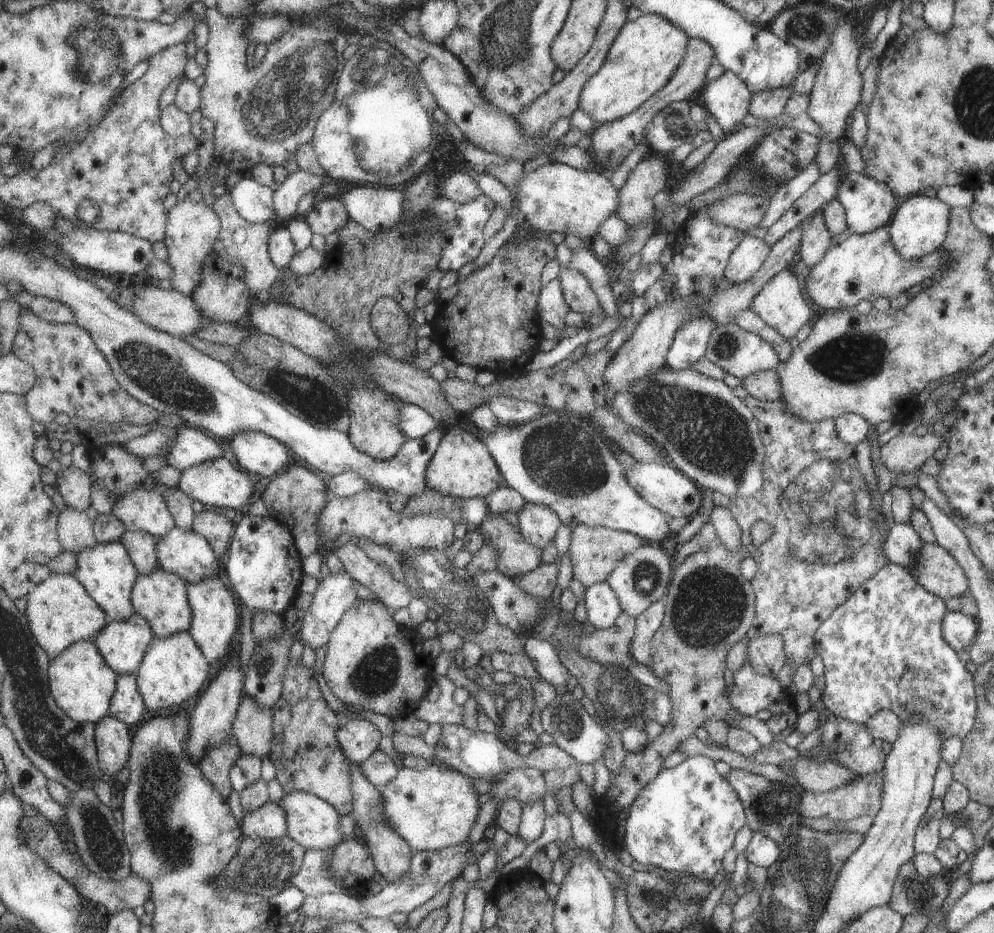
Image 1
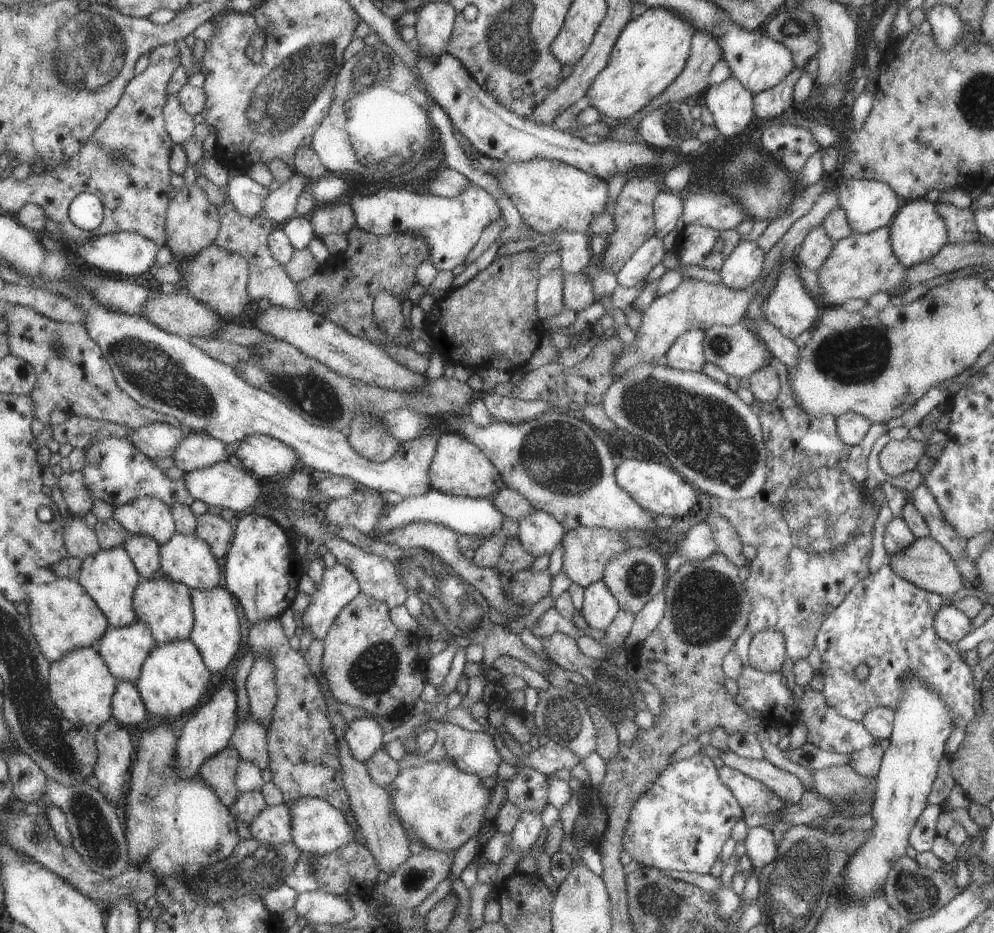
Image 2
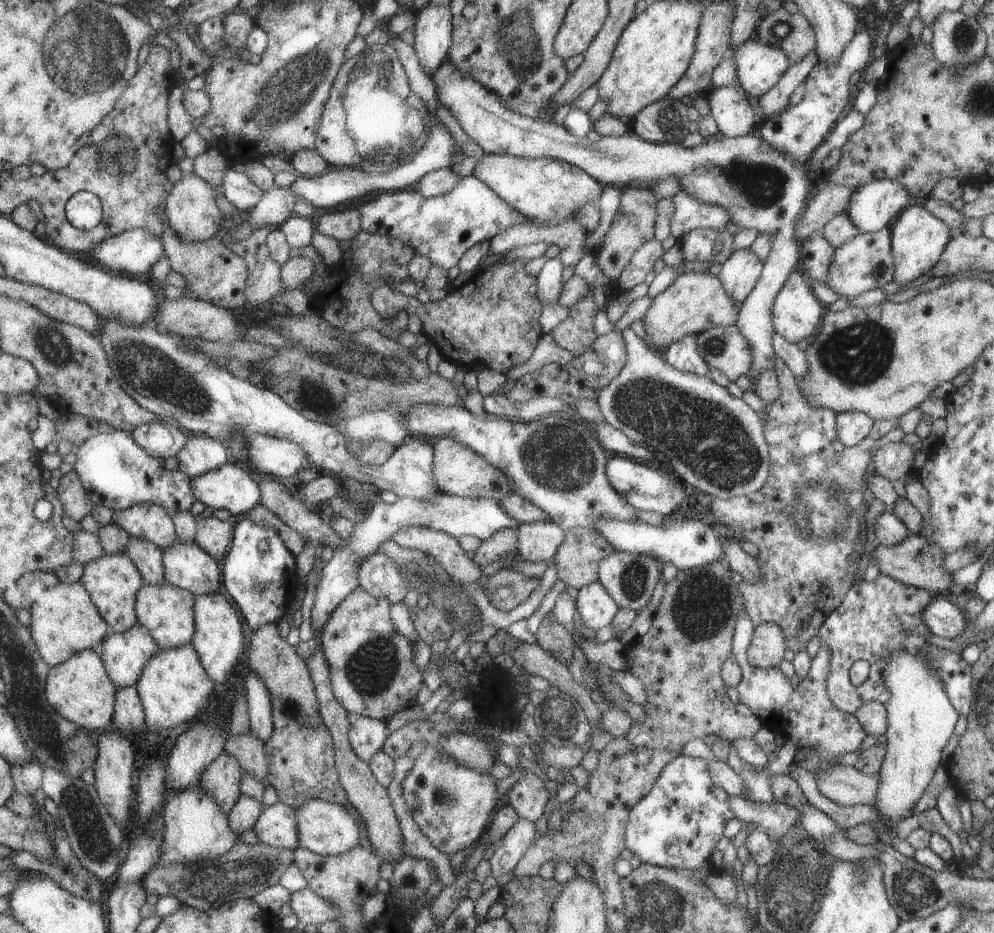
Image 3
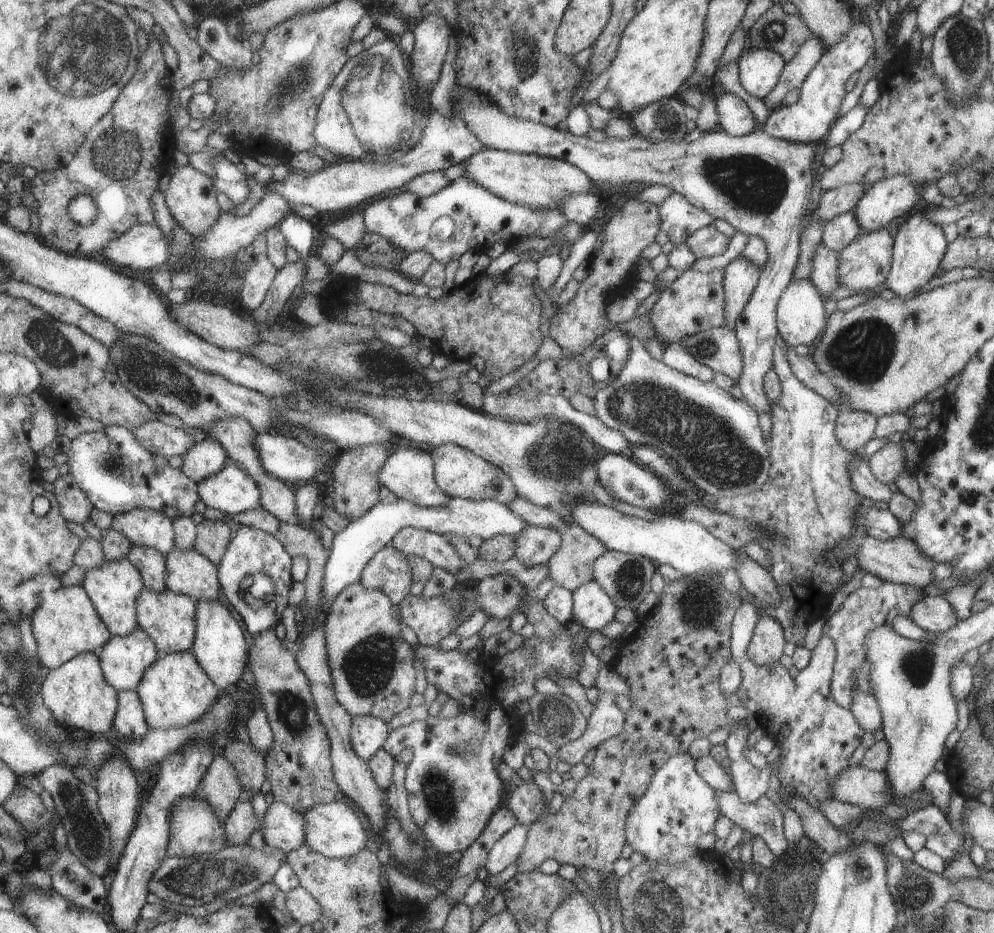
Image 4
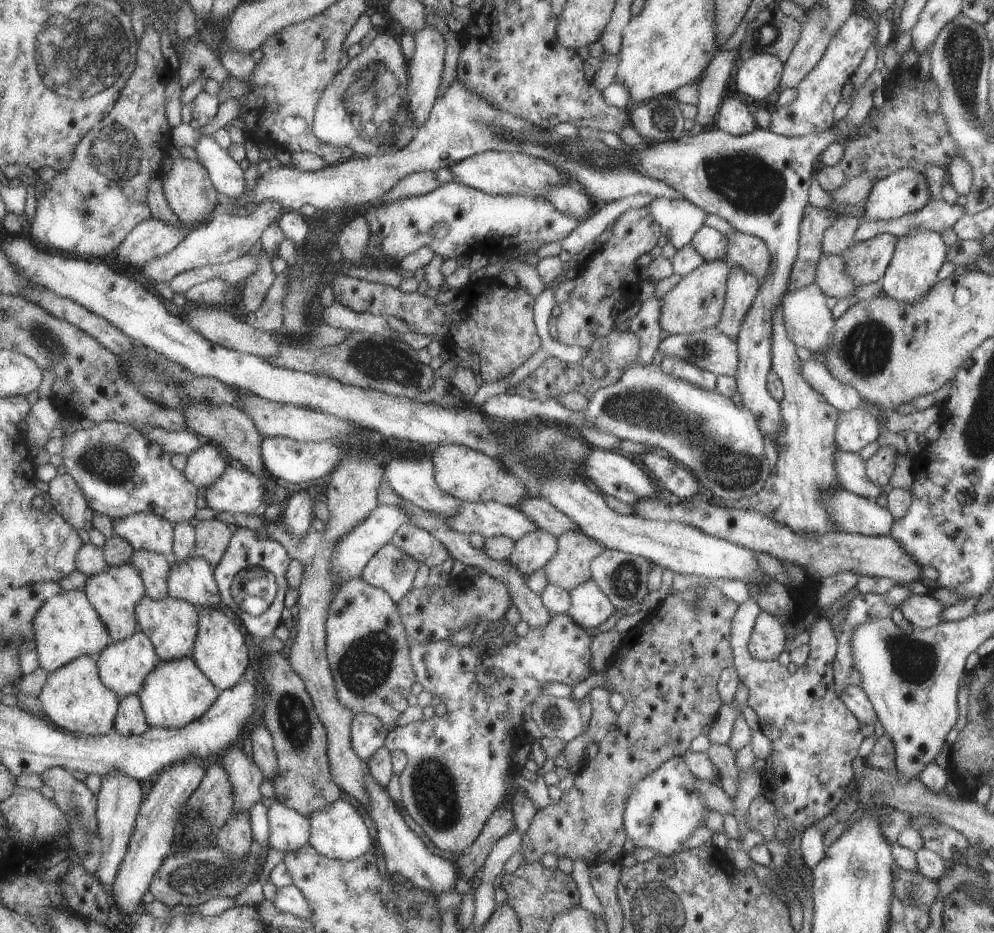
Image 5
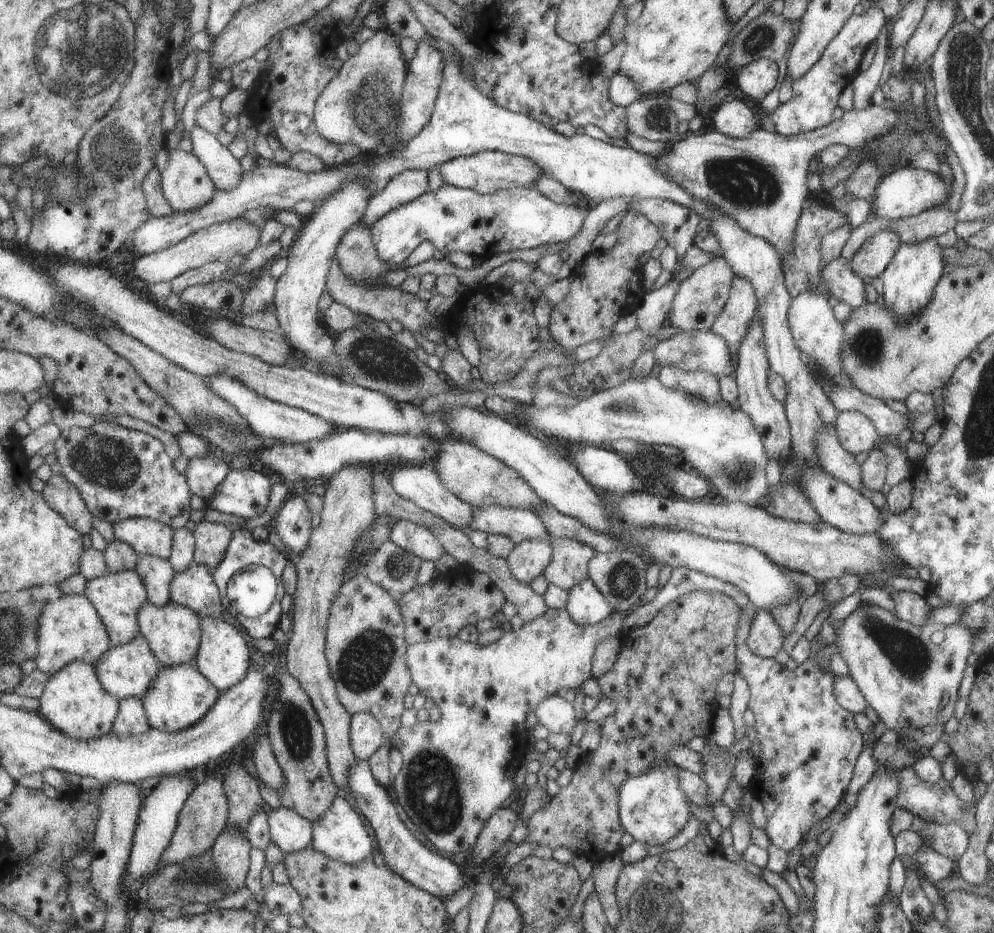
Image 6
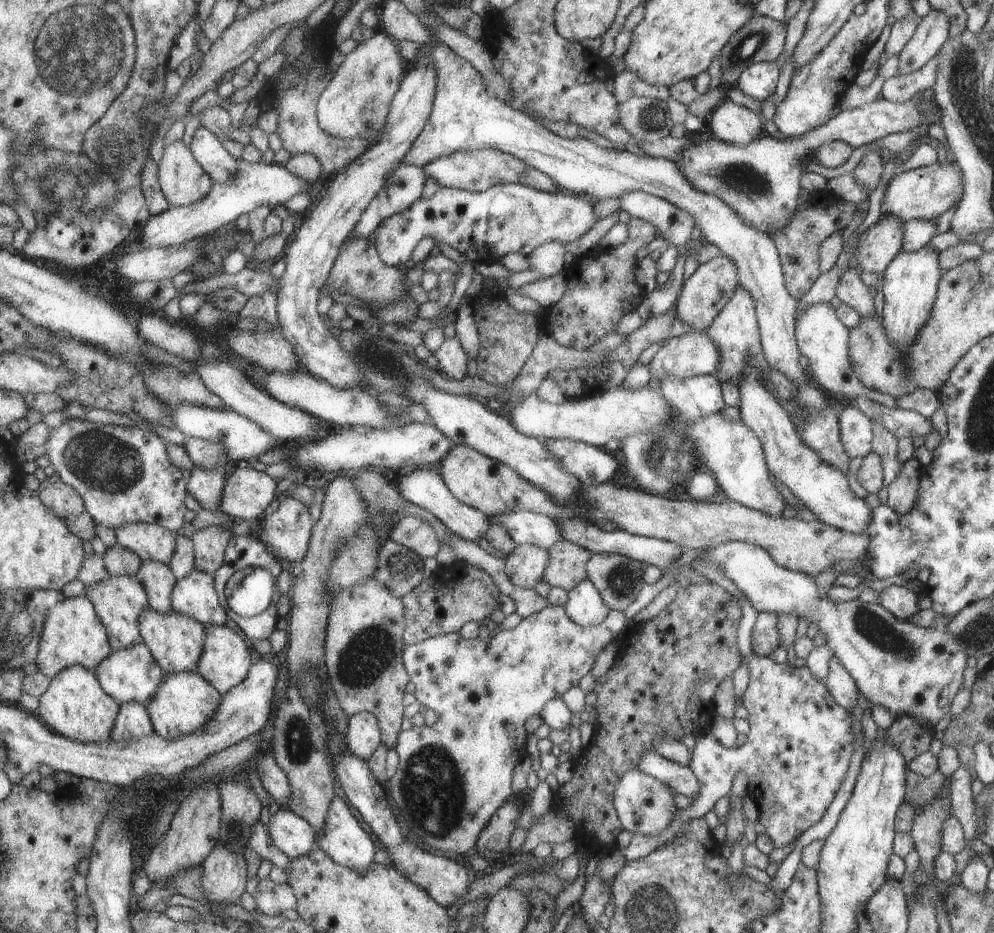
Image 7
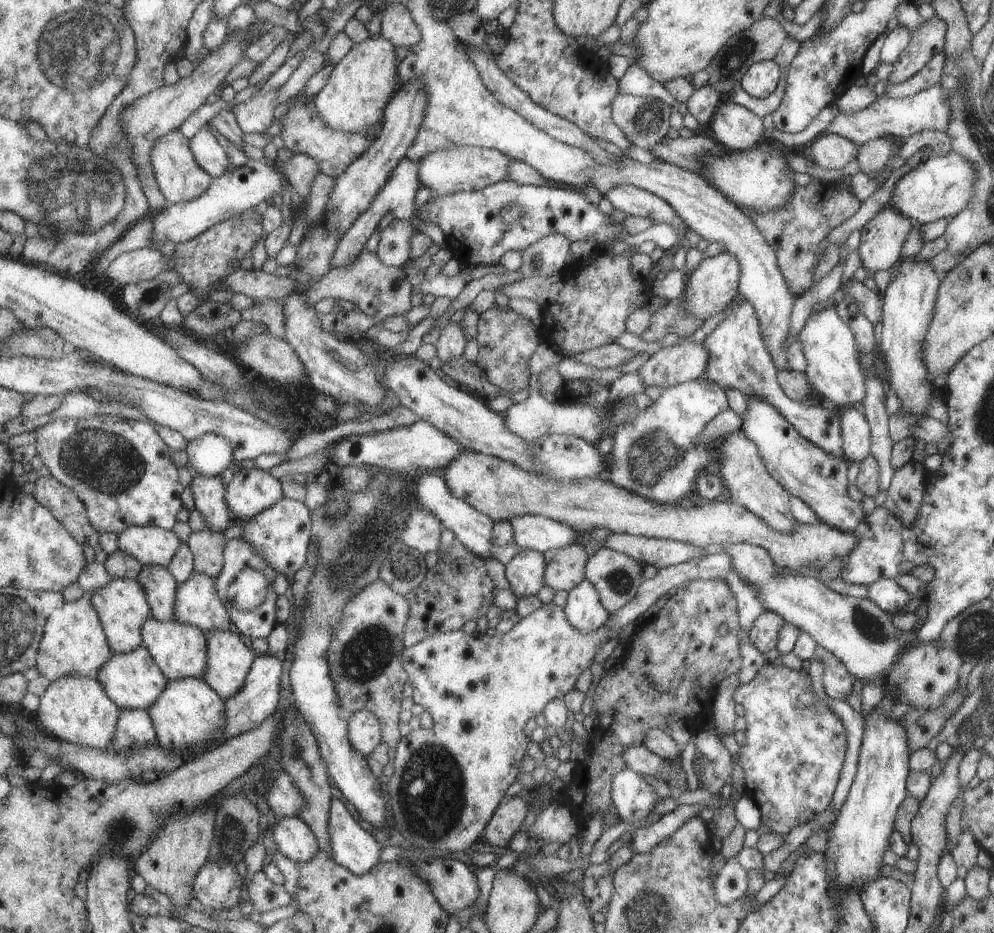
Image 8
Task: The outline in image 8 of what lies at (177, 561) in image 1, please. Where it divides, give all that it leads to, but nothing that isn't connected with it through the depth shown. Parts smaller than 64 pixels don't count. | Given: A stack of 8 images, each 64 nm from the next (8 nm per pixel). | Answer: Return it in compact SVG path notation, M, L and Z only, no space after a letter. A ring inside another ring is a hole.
M193 573L188 581L177 586L173 610L175 620L198 625L206 634L217 629L220 631L230 629L230 607L219 596L214 578L203 573Z

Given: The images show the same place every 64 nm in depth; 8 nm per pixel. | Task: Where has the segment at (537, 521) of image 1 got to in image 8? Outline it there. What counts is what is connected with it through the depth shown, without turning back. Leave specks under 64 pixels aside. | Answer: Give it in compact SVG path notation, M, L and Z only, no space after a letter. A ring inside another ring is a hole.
M520 549L505 565L503 575L508 579L510 590L521 596L536 595L545 585L544 573L547 561L540 551Z

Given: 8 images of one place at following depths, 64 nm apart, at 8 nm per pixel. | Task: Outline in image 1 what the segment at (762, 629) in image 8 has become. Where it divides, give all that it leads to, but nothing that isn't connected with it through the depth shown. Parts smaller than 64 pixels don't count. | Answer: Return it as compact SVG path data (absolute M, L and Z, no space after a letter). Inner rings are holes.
M764 635L751 639L747 656L752 668L759 675L776 679L780 668L786 664L784 643L785 640L780 635Z

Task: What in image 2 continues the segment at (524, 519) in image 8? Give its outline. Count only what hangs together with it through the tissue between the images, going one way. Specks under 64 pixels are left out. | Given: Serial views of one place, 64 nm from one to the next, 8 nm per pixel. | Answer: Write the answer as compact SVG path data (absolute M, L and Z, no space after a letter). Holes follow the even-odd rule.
M430 488L424 494L418 496L403 497L397 505L387 504L385 512L377 525L377 532L373 533L372 539L379 539L382 533L414 521L430 521L448 525L460 535L469 534L472 537L478 535L487 539L501 528L504 519L505 516L495 507L491 499L449 495ZM338 561L332 568L326 567L322 580L317 584L315 593L311 595L310 605L303 615L303 628L310 632L313 640L326 639L340 612L360 592L359 582L347 566L344 566L344 564Z

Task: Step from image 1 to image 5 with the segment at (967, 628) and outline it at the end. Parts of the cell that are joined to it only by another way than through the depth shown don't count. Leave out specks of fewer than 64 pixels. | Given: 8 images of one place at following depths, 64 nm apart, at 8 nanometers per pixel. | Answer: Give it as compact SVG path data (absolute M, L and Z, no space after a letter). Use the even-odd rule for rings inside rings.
M932 594L912 595L898 608L908 622L918 629L929 629L946 622L942 619L942 612L947 607Z

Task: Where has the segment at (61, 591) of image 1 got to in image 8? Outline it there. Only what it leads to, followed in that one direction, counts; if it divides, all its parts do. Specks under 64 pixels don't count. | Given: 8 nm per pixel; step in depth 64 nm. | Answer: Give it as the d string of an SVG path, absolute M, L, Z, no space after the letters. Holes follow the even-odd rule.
M87 593L78 601L68 601L58 608L47 623L47 631L39 652L38 669L50 680L63 676L84 675L98 678L102 667L115 655L107 630L93 602L93 594Z

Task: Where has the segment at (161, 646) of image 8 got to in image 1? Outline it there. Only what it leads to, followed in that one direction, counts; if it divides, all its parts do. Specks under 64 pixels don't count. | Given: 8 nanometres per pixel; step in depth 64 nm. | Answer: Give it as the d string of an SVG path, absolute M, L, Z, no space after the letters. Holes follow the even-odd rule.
M160 566L139 575L133 594L136 612L151 624L156 637L167 637L175 632L188 631L191 627L194 613L188 600L187 587L188 582L178 573L169 573Z

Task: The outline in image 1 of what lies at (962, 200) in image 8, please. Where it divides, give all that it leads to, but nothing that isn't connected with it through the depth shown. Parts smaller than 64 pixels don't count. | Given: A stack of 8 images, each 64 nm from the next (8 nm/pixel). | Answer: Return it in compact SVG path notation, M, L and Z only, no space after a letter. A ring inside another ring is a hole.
M849 171L844 181L840 183L837 199L845 208L847 231L857 235L875 231L884 225L888 226L901 201L887 184L854 171Z

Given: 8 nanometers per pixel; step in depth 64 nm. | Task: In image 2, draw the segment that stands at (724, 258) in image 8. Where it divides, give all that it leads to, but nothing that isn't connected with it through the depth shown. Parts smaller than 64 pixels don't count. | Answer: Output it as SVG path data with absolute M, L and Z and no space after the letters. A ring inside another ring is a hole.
M685 278L675 291L656 297L646 311L641 314L641 325L635 329L635 341L631 344L631 348L626 346L623 353L615 360L611 373L618 378L626 375L629 369L640 362L658 364L658 360L662 356L666 356L675 340L689 328L710 328L714 325L729 327L740 323L747 312L751 299L752 294L745 293L742 289Z

